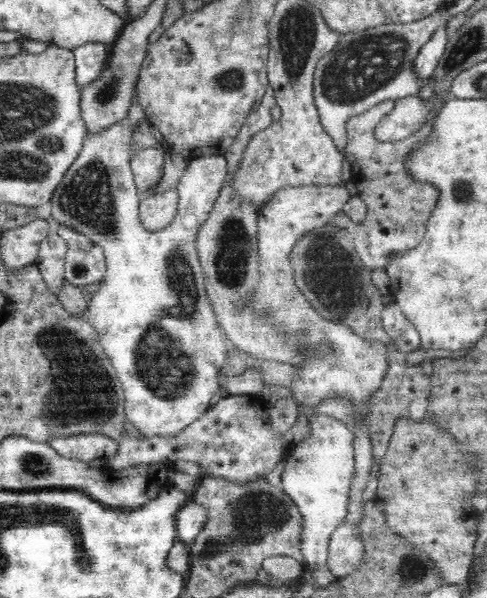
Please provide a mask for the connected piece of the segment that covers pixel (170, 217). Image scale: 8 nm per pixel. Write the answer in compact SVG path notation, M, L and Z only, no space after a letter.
M176 189L142 197L139 214L143 227L158 231L170 226L178 213L178 202Z

